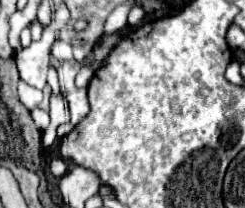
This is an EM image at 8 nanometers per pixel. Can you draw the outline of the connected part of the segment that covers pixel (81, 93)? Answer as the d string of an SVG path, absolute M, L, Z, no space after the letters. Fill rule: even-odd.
M60 69L60 83L62 83L62 91L66 93L66 99L70 103L70 113L72 113L72 125L78 125L90 111L88 107L88 97L86 97L86 89L78 89L72 81L74 73L72 71L64 71Z

